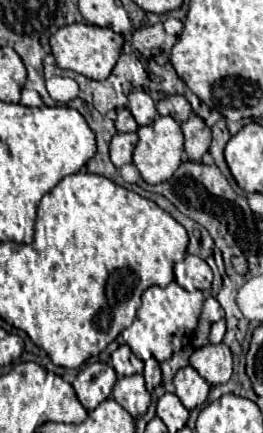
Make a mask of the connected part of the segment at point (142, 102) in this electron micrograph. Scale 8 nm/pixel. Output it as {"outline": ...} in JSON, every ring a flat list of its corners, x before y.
{"outline":[[132,90,128,94,128,100,130,100,128,102,128,110,132,112,132,116,138,122,138,126,146,126,146,124,154,122,154,118,158,116,158,112,156,112,156,106,154,106,154,102,152,102,152,98,150,98,148,92,144,92,144,90]]}

